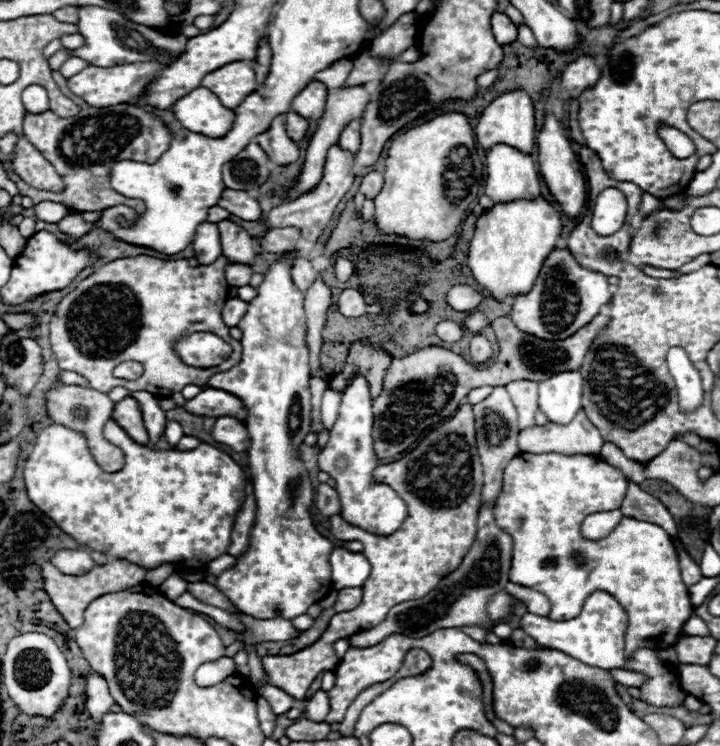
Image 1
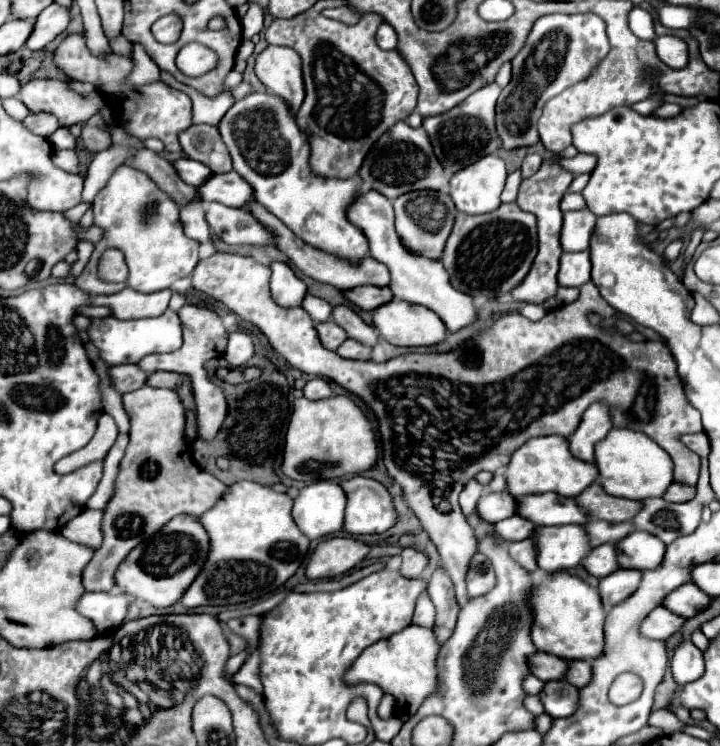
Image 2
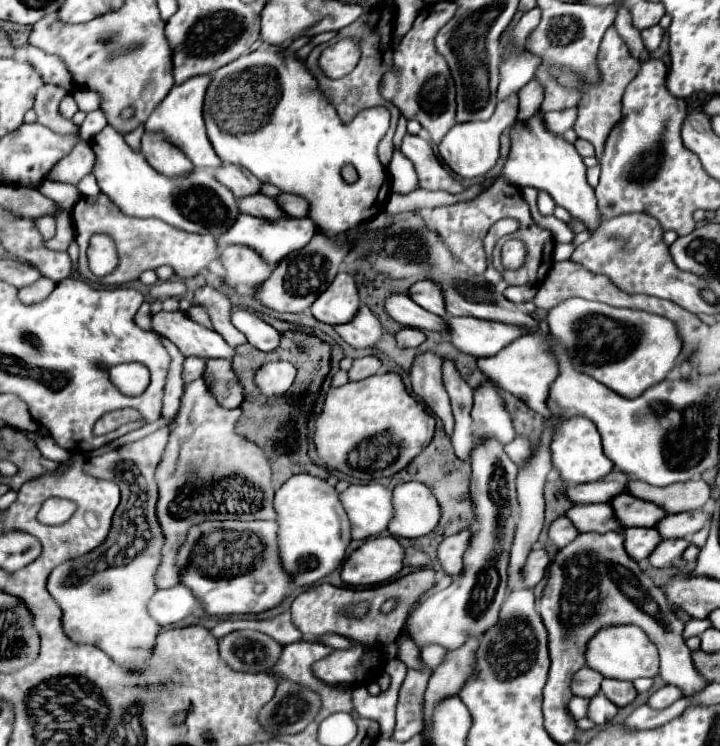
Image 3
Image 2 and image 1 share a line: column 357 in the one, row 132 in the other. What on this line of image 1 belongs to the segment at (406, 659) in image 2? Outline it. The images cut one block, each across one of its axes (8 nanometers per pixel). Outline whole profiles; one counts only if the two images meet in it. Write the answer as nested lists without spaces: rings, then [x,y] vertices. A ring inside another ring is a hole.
[[[662,126],[660,128],[660,138],[664,140],[664,144],[668,144],[668,150],[677,158],[688,158],[694,154],[694,142],[680,130],[670,128],[670,126]]]

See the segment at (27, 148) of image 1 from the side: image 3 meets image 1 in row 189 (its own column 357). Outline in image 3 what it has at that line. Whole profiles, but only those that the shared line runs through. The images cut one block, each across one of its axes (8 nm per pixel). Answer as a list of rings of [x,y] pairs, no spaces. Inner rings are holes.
[[[342,38],[322,52],[318,64],[322,66],[322,72],[328,78],[342,78],[356,67],[359,58],[360,50],[357,40]]]

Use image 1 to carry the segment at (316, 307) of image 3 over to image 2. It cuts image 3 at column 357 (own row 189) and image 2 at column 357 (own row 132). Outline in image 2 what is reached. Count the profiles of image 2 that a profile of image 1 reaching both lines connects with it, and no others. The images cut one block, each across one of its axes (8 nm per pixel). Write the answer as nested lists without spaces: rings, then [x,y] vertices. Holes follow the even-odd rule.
[[[334,306],[334,310],[332,310],[332,320],[338,324],[338,326],[342,326],[348,334],[350,334],[350,338],[354,338],[354,340],[358,340],[358,342],[362,342],[362,344],[368,344],[368,346],[374,346],[376,342],[378,342],[378,332],[370,326],[370,324],[366,324],[352,308],[348,308],[348,306]]]

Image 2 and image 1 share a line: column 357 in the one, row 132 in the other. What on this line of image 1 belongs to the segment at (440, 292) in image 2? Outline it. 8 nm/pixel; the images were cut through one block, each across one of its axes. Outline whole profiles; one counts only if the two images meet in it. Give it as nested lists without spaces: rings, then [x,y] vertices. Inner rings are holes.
[[[202,86],[178,98],[170,110],[184,128],[208,138],[224,136],[234,122],[234,112],[224,108],[218,96]]]

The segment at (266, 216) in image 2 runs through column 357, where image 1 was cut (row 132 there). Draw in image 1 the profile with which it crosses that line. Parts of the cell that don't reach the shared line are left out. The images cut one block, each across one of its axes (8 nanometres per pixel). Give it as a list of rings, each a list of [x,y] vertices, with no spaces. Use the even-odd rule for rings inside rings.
[[[286,114],[276,116],[272,120],[270,128],[254,138],[254,142],[262,146],[262,150],[268,154],[268,158],[274,164],[290,164],[290,162],[296,162],[298,156],[300,156],[300,150],[298,150],[296,142],[286,132],[284,116]]]

